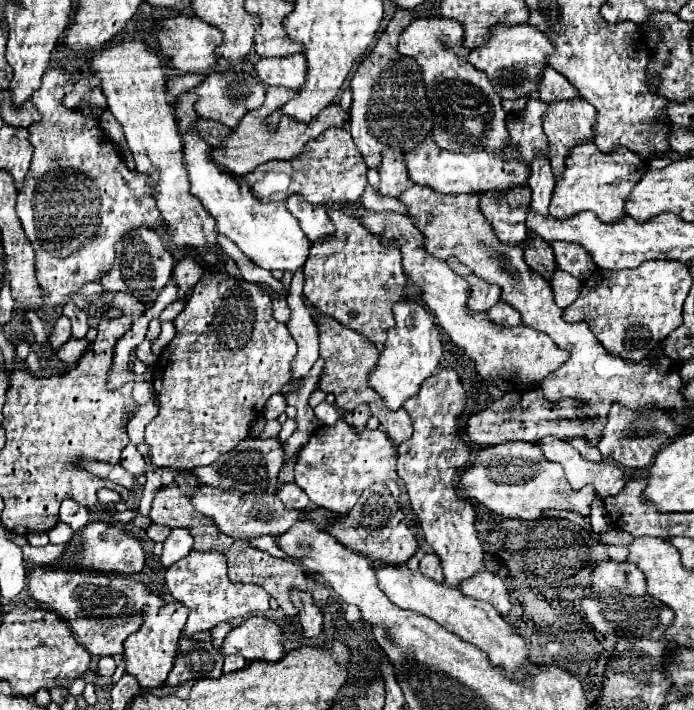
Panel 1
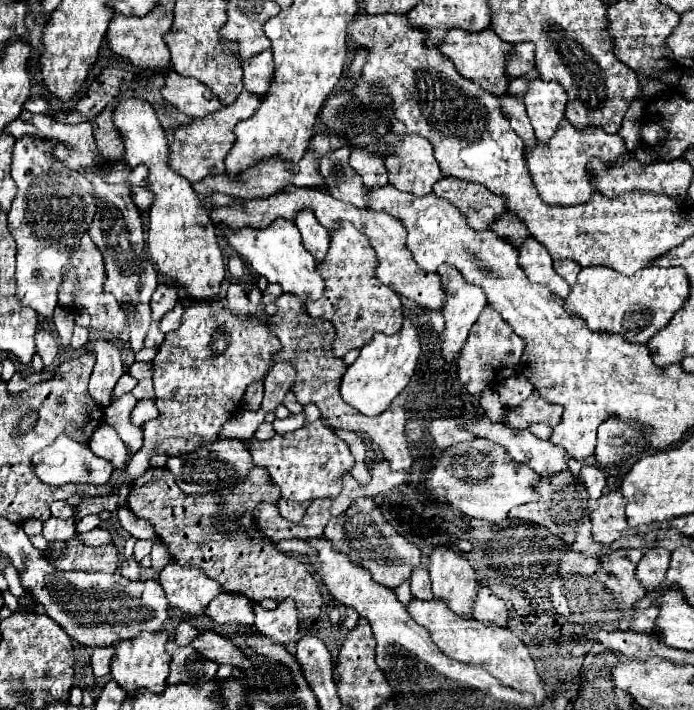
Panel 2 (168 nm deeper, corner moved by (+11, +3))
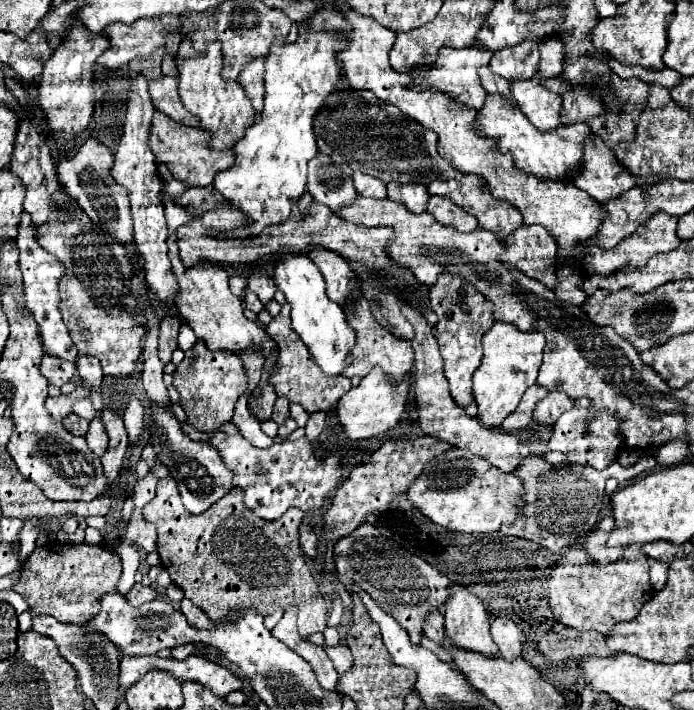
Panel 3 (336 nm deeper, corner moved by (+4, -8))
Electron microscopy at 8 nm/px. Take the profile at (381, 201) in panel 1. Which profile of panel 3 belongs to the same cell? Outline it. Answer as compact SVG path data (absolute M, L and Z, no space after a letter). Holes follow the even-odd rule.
M316 154L308 162L306 190L318 204L330 210L338 210L358 196L352 182L352 170L346 164L332 162L332 158L324 154Z

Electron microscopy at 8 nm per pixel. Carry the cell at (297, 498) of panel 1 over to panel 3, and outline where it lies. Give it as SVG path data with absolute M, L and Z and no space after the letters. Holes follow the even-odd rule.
M306 524L300 526L300 544L302 544L302 550L304 550L306 556L310 556L312 560L318 558L318 554L320 554L318 552L318 538L316 538L314 530Z

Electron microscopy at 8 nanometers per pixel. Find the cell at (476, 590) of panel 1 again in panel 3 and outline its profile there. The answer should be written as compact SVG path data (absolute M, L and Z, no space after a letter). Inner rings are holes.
M494 618L492 620L492 638L500 648L500 656L504 660L514 660L522 654L522 642L518 626L510 618Z

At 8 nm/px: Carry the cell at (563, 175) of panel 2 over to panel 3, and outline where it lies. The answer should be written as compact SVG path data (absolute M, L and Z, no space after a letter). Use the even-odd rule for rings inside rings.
M486 96L484 108L476 114L476 132L486 138L494 138L498 142L500 152L510 152L514 156L516 166L520 166L524 172L534 176L550 176L552 180L570 180L570 172L580 168L580 156L586 136L590 136L588 124L572 124L572 126L560 126L552 132L540 132L536 130L530 120L520 112L514 98L504 96Z

